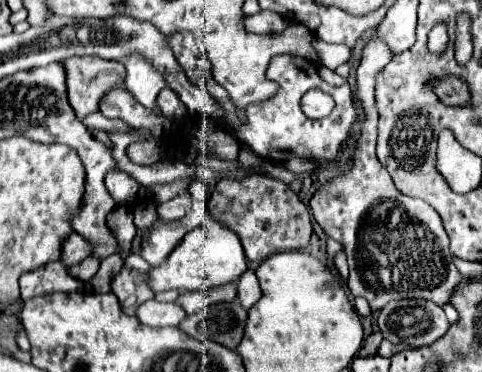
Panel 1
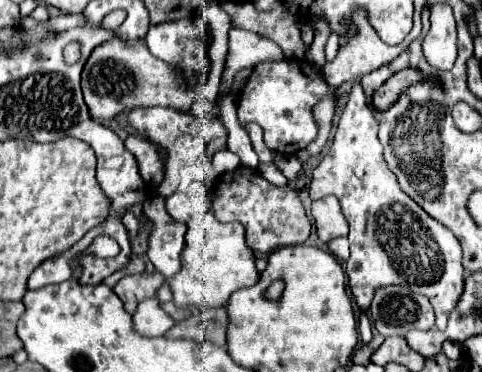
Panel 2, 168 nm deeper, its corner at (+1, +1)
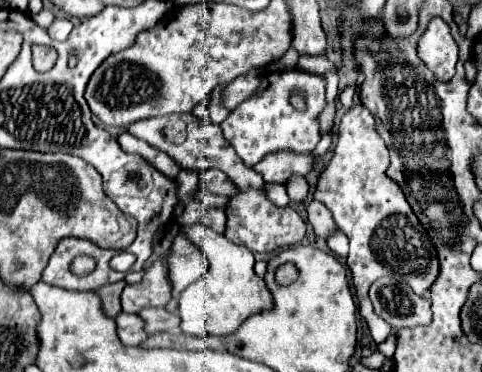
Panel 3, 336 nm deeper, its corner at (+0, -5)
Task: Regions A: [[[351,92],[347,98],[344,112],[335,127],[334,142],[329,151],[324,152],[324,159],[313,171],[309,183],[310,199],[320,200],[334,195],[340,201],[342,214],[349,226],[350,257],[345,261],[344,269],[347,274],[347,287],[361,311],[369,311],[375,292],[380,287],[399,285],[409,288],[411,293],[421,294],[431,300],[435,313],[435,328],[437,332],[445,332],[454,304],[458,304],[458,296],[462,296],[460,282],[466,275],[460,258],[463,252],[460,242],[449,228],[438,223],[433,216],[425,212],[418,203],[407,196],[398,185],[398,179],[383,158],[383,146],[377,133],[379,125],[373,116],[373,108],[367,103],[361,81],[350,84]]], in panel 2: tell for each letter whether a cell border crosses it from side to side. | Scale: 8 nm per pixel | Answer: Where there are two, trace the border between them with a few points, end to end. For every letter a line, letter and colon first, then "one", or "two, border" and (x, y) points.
A: one

